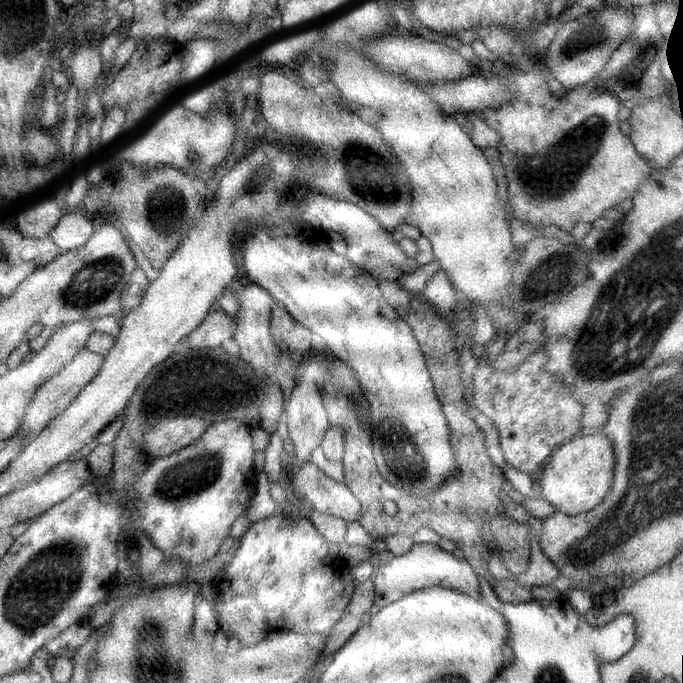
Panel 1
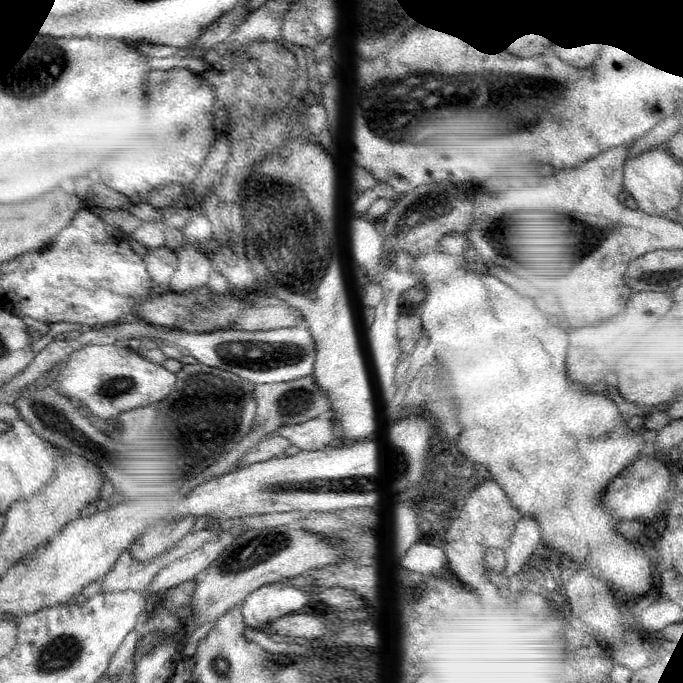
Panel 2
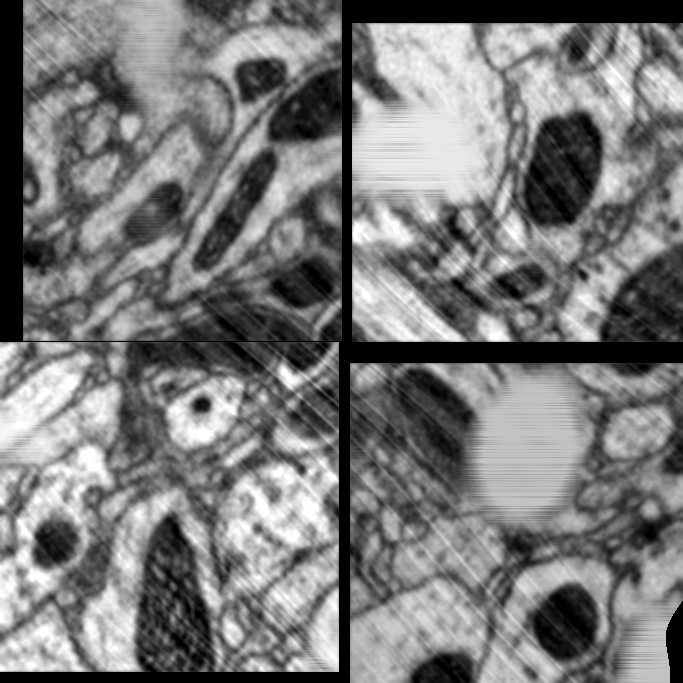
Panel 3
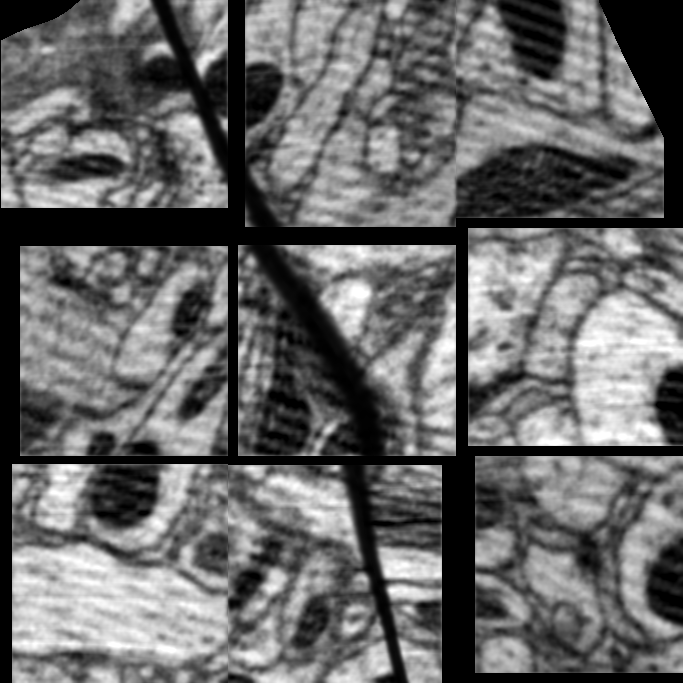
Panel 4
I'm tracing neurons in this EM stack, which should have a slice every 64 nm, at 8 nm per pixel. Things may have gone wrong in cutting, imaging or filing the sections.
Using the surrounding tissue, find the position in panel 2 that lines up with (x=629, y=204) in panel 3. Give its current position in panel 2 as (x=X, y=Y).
(x=549, y=173)

